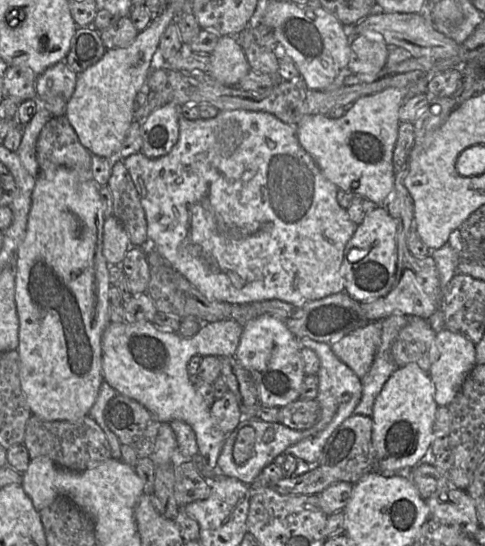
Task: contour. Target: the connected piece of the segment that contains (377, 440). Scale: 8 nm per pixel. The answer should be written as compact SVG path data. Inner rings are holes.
M410 363L391 374L375 399L372 414L372 444L376 469L384 475L406 473L430 455L438 405L429 374Z

